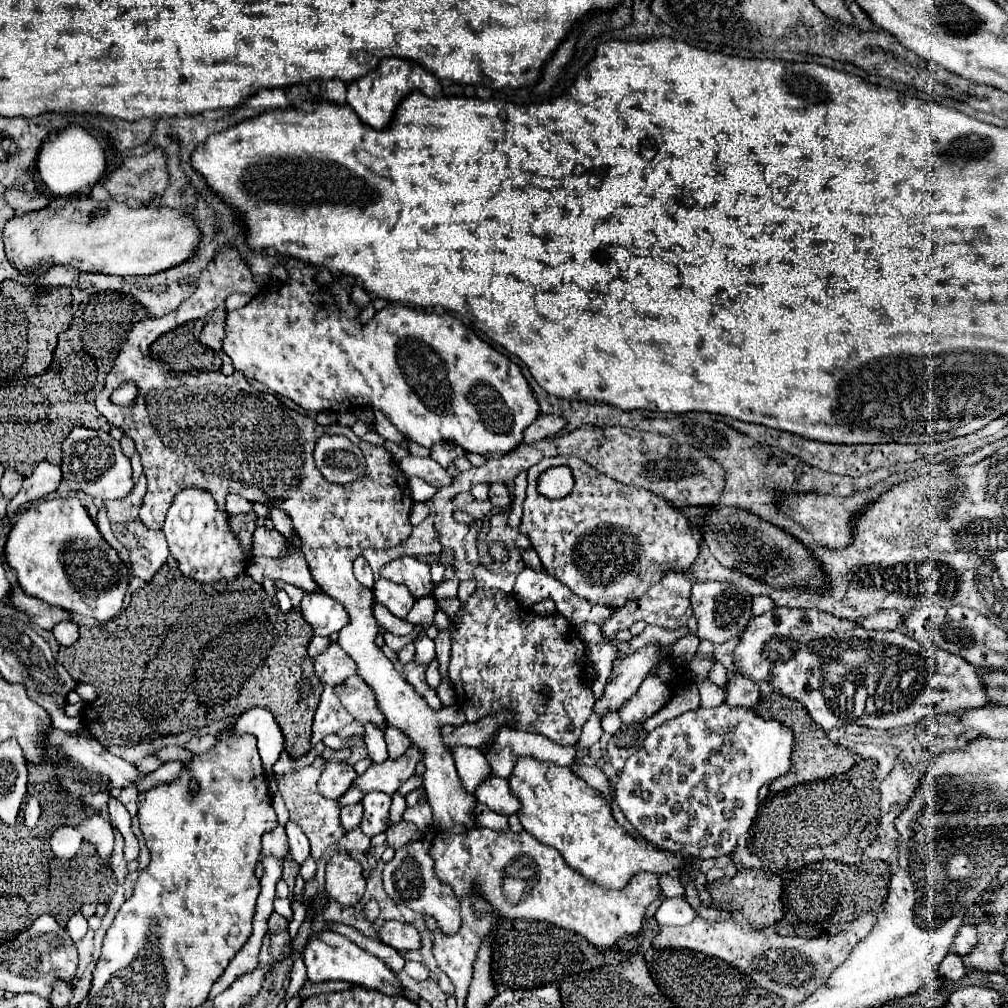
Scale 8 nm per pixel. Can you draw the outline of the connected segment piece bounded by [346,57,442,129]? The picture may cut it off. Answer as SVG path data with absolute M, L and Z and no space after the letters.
M386 57L378 63L378 67L374 71L368 71L368 75L348 83L348 97L346 97L346 103L356 111L356 115L370 127L374 129L384 129L398 103L412 91L422 91L424 95L430 95L430 97L440 97L442 95L442 87L440 87L440 81L430 75L430 71L426 71L422 65L410 61L410 59L398 59L398 57Z

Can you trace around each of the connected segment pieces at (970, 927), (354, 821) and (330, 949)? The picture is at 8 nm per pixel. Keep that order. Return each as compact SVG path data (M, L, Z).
M968 911L968 915L966 915L966 919L964 919L964 923L960 925L960 929L958 929L958 935L956 935L956 939L954 939L954 951L958 953L958 955L966 955L966 953L970 953L970 949L976 945L976 925L974 923L968 923L968 919L970 919L970 911Z
M360 803L342 807L342 811L340 811L340 823L342 823L344 831L350 831L350 829L358 827L360 819L362 819L362 805Z
M320 931L312 933L304 951L302 951L306 969L308 969L308 979L310 981L350 981L368 989L378 989L386 995L400 995L402 985L396 981L394 973L384 965L378 957L368 955L364 949L360 949L356 943L348 941L346 937L332 933L332 931Z

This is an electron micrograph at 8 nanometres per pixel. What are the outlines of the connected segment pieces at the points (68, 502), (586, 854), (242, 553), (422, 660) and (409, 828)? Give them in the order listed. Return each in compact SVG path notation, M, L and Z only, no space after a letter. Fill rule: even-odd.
M46 499L22 511L6 541L6 563L16 569L20 587L32 597L38 597L40 567L48 567L52 573L54 569L58 573L66 573L70 593L58 607L98 621L112 619L122 609L122 599L128 591L128 575L120 569L118 573L114 571L114 567L126 565L122 563L118 551L100 535L96 523L90 519L88 511L78 499Z
M520 757L508 777L508 783L512 795L520 801L516 815L522 827L540 843L554 847L574 871L604 889L622 889L630 877L640 871L672 873L690 865L688 857L662 851L644 839L628 835L612 817L602 795L598 795L598 791L594 791L584 779L574 775L570 767Z
M186 487L176 493L162 529L166 533L170 555L178 561L178 569L184 577L190 577L198 583L226 583L246 575L250 551L238 541L228 517L230 515L226 511L218 509L212 493L206 489Z
M422 635L422 637L418 637L414 641L414 645L416 645L416 657L414 657L414 661L420 663L420 665L428 665L434 659L434 641L430 637Z
M401 820L399 823L389 826L385 831L388 846L395 850L412 841L417 832L417 827L411 823Z

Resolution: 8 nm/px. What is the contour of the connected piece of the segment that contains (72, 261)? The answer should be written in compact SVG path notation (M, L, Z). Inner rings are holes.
M64 199L62 207L14 215L2 237L8 261L18 271L48 271L54 265L88 273L150 275L194 255L200 241L196 221L166 207L128 207L116 199Z

